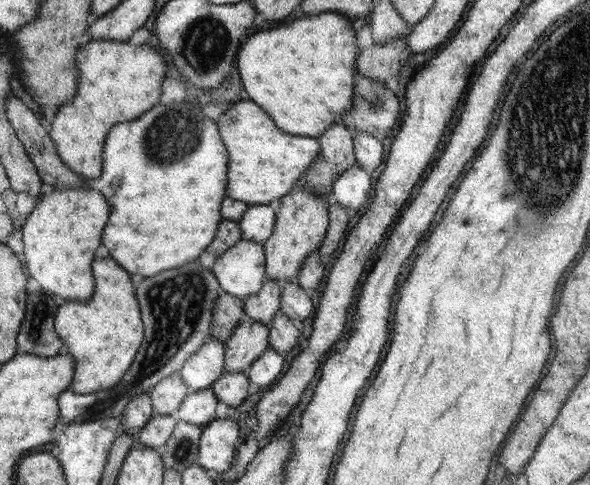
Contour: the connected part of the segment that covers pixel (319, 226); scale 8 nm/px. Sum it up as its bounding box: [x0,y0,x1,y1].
[262,121,356,284]

